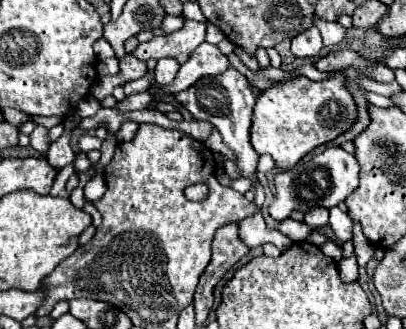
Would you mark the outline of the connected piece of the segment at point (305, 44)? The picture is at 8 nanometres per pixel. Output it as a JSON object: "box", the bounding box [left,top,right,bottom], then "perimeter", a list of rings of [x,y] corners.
{"box":[291,27,323,59],"perimeter":[[[311,27],[305,33],[299,33],[291,41],[291,51],[295,57],[301,57],[301,59],[317,57],[323,51],[323,43],[321,43],[321,35],[319,35],[317,27]]]}

